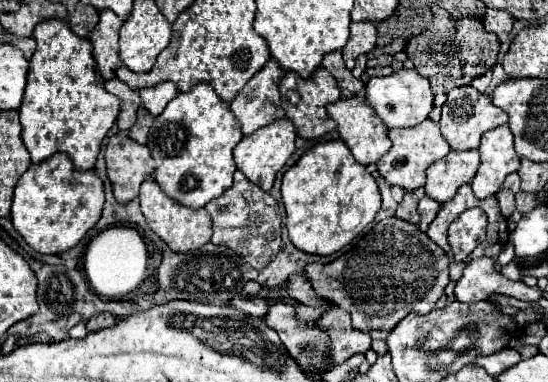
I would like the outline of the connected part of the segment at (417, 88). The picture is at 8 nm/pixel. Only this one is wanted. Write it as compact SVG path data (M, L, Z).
M401 69L389 77L371 77L367 83L367 103L377 111L383 123L393 127L413 127L425 121L433 109L433 93L429 81L421 77L415 69Z

